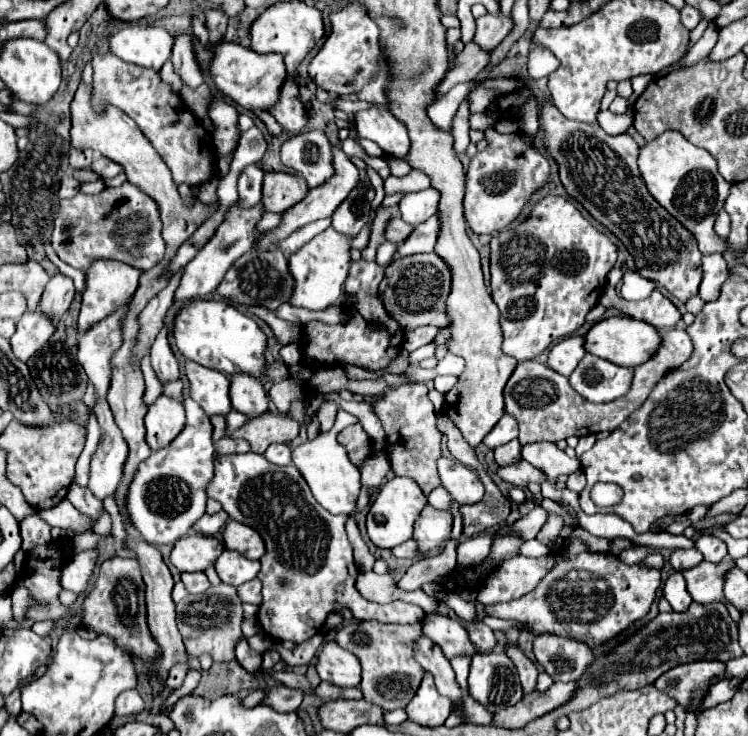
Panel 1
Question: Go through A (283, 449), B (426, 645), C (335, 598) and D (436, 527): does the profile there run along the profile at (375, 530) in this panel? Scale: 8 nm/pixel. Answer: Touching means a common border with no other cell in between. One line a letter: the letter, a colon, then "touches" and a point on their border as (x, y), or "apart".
A: apart
B: apart
C: apart
D: touches (416, 519)

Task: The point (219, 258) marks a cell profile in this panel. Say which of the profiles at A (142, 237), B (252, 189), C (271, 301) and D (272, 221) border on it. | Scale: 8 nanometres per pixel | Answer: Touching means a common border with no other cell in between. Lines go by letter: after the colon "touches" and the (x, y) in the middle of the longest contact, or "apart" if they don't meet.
A: apart
B: touches (247, 207)
C: touches (231, 266)
D: touches (257, 222)

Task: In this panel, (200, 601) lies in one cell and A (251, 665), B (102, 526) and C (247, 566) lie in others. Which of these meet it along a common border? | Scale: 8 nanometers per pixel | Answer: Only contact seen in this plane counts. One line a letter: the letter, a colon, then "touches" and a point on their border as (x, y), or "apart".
A: touches (235, 648)
B: apart
C: touches (230, 584)

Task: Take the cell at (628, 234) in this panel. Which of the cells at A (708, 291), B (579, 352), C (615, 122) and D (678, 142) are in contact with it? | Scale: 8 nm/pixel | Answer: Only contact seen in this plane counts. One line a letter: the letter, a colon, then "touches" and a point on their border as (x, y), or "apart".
A: touches (701, 274)
B: apart
C: touches (606, 132)
D: touches (664, 207)

